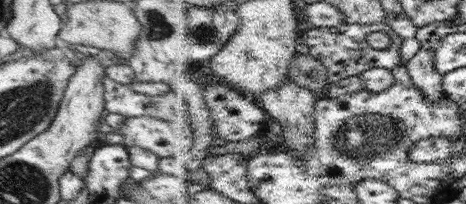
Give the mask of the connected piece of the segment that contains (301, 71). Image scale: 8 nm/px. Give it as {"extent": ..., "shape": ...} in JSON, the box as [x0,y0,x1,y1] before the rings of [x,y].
{"extent":[291,52,330,100],"shape":[[[310,52],[306,55],[298,53],[291,68],[291,75],[300,86],[312,90],[319,100],[327,98],[325,93],[330,86],[328,68]]]}

